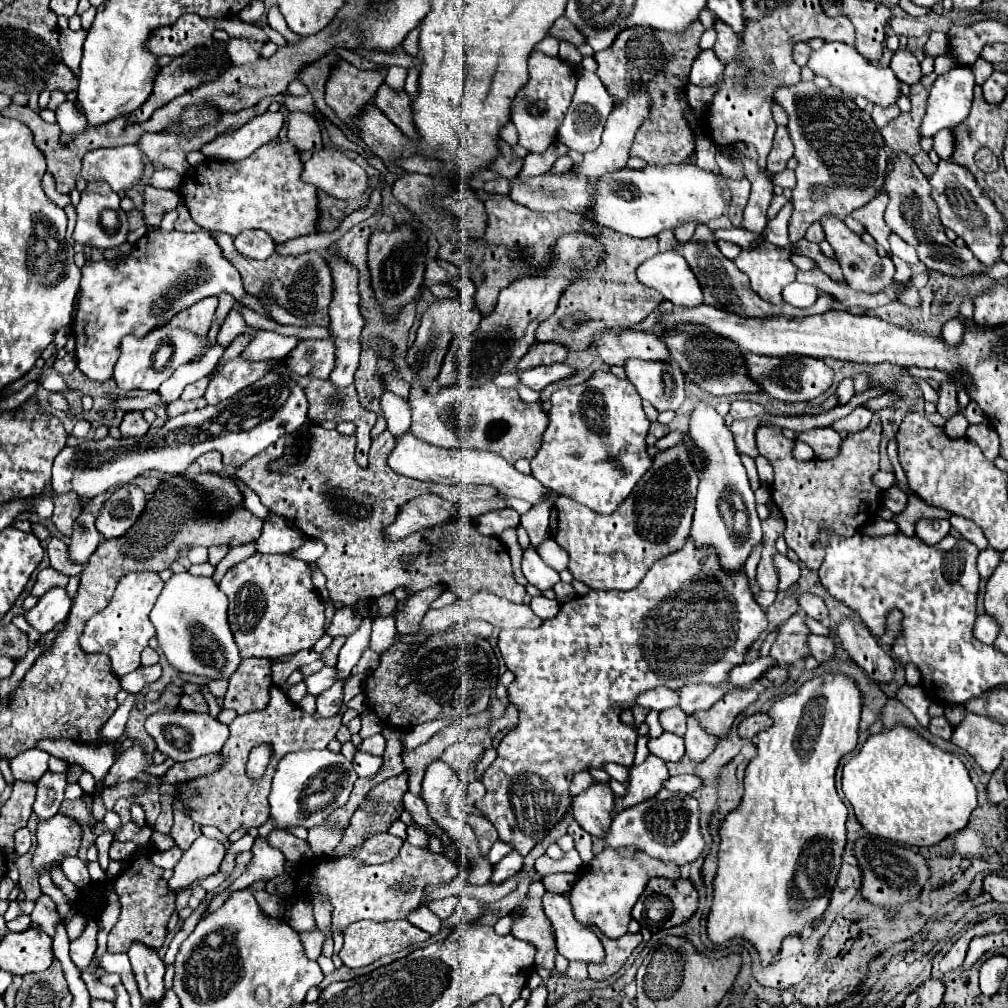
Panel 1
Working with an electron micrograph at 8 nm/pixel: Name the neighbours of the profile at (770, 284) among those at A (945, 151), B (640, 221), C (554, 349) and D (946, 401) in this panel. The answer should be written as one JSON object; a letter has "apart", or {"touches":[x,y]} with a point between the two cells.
{"A":"apart","B":"apart","C":"apart","D":"apart"}

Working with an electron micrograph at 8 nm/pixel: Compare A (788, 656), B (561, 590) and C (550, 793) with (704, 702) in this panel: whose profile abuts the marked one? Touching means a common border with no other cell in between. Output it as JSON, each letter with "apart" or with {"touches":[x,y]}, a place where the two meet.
{"A":"apart","B":"apart","C":{"touches":[702,683]}}

